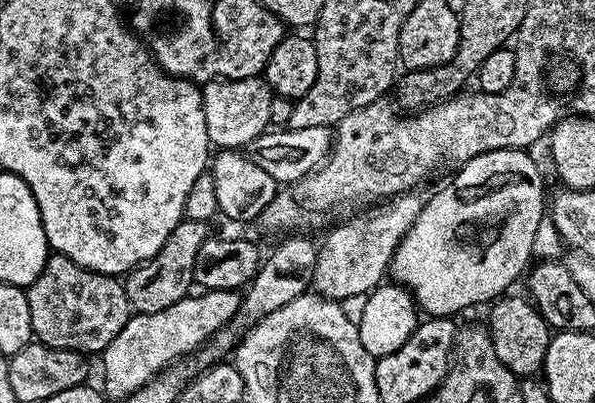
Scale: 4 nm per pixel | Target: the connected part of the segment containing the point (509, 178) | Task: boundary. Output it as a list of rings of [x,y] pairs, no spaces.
[[[499,149],[498,151],[486,151],[482,155],[474,155],[466,164],[459,166],[455,170],[456,178],[449,185],[444,185],[431,198],[425,200],[422,211],[418,219],[406,231],[406,235],[398,243],[392,255],[392,261],[388,264],[388,273],[395,284],[404,286],[412,295],[419,312],[428,317],[452,317],[460,313],[463,309],[468,309],[471,305],[484,305],[495,302],[505,296],[508,289],[516,280],[525,276],[530,262],[533,260],[532,248],[534,247],[534,231],[538,231],[538,223],[546,217],[546,193],[544,197],[544,181],[540,178],[540,169],[536,166],[536,161],[532,158],[531,152],[523,149]]]

